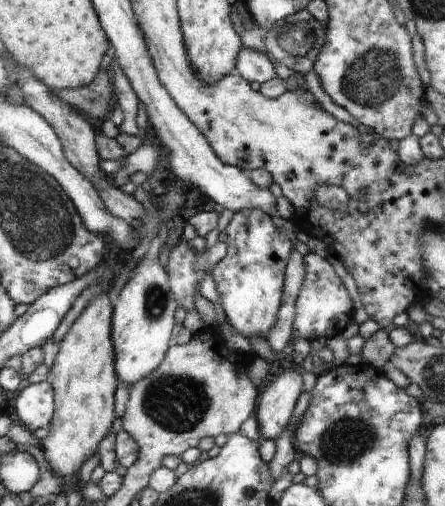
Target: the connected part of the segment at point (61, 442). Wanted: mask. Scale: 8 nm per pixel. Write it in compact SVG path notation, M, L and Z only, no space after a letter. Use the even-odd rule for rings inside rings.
M107 290L86 306L60 341L56 359L50 367L56 413L48 427L48 435L41 440L41 447L53 472L64 483L74 479L84 461L96 453L98 443L108 435L114 421L114 393L118 378L116 352L113 341L110 341L113 315L108 298Z

